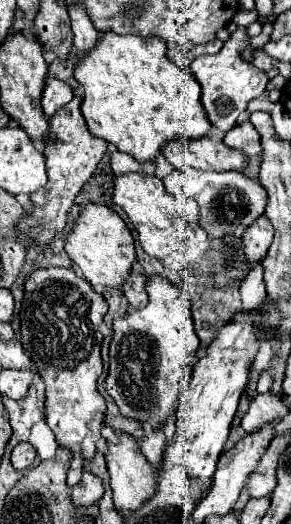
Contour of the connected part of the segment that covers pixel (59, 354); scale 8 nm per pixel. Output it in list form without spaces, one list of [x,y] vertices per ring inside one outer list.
[[[38,269],[26,281],[20,311],[22,345],[46,381],[46,423],[54,431],[60,447],[66,447],[70,455],[80,455],[86,461],[92,461],[96,453],[96,443],[102,439],[100,429],[106,419],[106,401],[96,385],[104,369],[100,357],[104,335],[100,325],[104,323],[106,311],[108,305],[104,297],[72,269]]]

